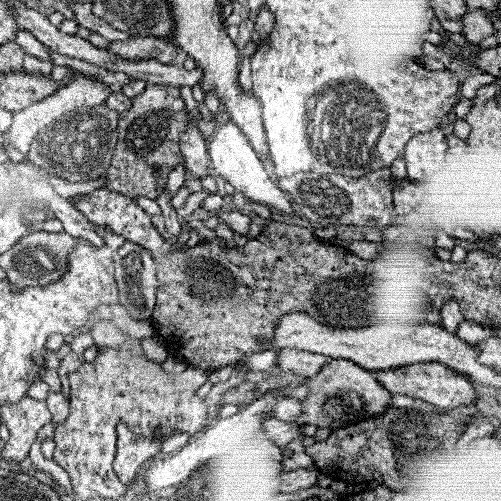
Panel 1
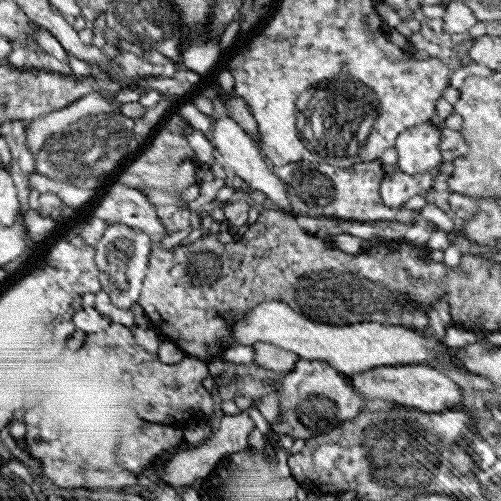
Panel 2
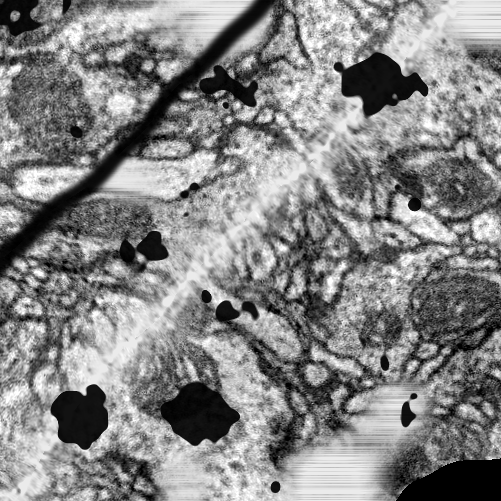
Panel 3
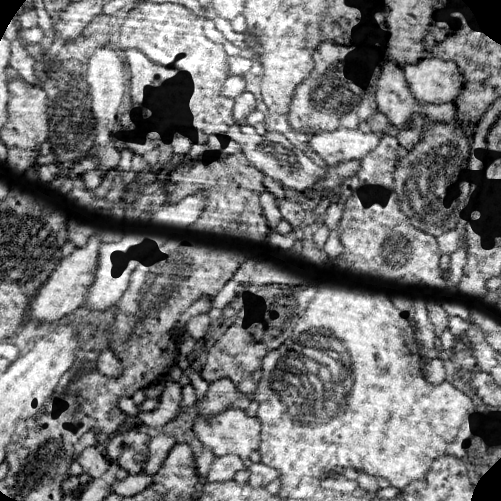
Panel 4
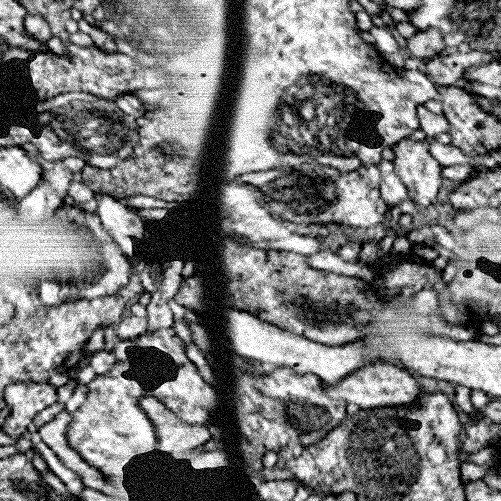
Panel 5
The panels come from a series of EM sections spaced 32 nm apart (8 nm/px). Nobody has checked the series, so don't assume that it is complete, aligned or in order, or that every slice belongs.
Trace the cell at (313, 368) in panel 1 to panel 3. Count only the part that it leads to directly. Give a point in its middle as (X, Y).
(177, 146)

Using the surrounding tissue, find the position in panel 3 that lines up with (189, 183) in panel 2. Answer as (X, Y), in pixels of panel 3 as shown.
(323, 284)

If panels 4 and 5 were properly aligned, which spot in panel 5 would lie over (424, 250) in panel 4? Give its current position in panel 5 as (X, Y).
(153, 125)

